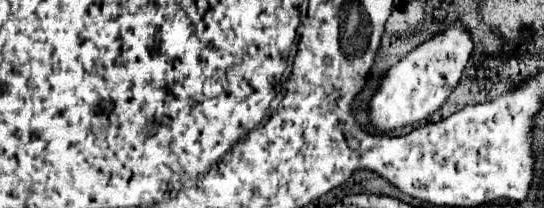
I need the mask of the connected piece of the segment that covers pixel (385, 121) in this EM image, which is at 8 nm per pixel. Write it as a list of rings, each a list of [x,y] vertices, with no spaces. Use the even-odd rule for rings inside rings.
[[[457,20],[443,32],[415,46],[397,64],[393,64],[383,74],[379,88],[375,90],[369,102],[369,124],[375,128],[375,132],[391,134],[395,130],[415,126],[433,112],[437,112],[445,104],[449,94],[457,88],[471,50],[471,32],[461,20]]]

